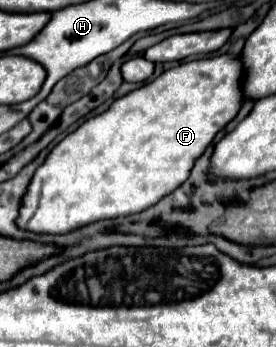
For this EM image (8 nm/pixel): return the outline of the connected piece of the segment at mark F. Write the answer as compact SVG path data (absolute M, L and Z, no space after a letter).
M224 54L184 62L142 88L114 100L104 114L86 120L52 148L28 184L16 226L36 234L66 234L98 220L130 216L150 208L188 178L194 160L212 142L216 132L238 114L242 104L240 78L242 66L238 58Z

